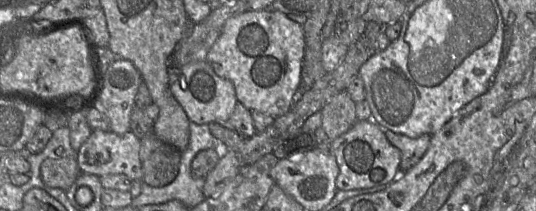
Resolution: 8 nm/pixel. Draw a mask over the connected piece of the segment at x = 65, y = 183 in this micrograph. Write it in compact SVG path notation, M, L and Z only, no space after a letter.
M76 157L48 158L40 166L40 176L43 183L48 187L64 191L73 185L81 173Z

